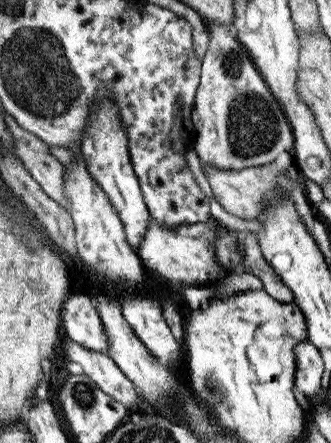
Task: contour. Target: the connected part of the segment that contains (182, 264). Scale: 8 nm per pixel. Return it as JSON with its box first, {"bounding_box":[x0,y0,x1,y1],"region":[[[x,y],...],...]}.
{"bounding_box":[139,216,228,286],"region":[[[152,216],[148,222],[146,233],[141,241],[139,254],[147,268],[161,274],[161,278],[177,280],[185,286],[217,286],[228,274],[228,270],[218,261],[215,237],[216,222],[213,218],[205,222],[190,225],[165,226]]]}

